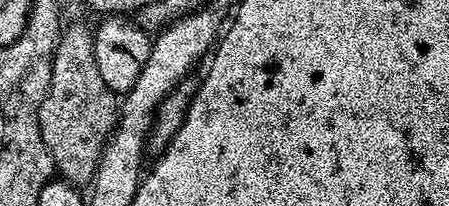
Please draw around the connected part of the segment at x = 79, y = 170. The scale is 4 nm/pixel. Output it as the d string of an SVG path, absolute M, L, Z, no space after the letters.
M66 25L58 41L57 50L53 52L50 88L38 110L39 128L42 130L43 144L51 156L56 173L66 182L72 182L78 188L85 188L92 183L100 164L101 153L110 134L117 127L119 98L111 88L107 88L99 67L95 65L93 51L94 31L85 26Z

